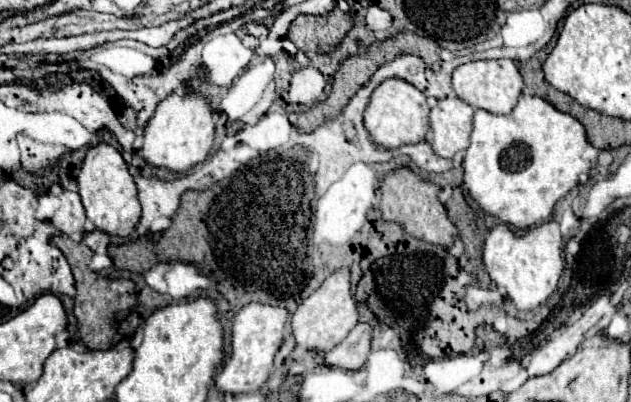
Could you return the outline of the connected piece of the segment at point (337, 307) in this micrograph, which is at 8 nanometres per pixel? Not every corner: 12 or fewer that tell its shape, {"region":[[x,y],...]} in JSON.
{"region":[[333,271],[291,321],[297,345],[331,351],[359,323],[351,271]]}

